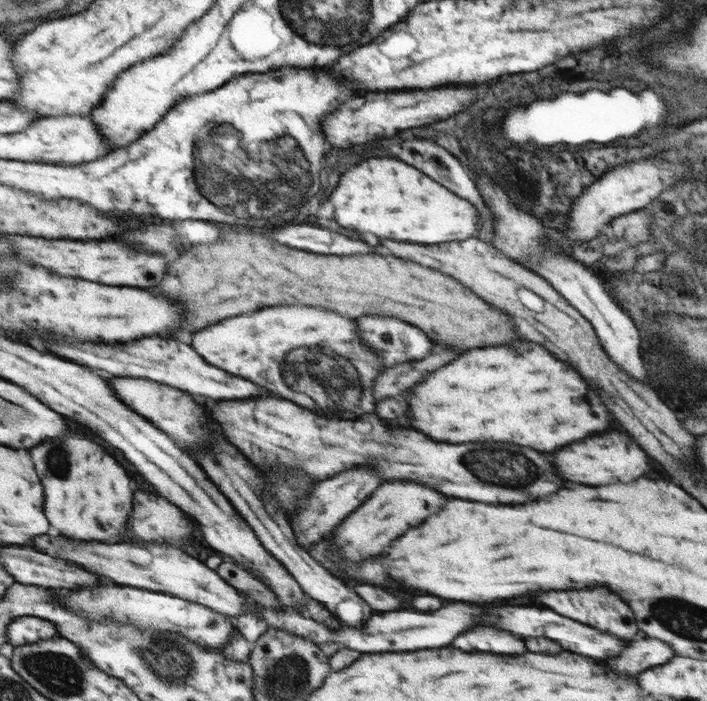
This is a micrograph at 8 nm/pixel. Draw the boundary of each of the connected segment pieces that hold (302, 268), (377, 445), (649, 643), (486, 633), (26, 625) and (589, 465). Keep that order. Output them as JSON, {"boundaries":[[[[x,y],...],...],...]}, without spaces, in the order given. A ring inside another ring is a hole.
{"boundaries":[[[[247,232],[247,244],[223,236],[223,240],[217,240],[215,244],[191,248],[171,264],[171,276],[167,276],[165,288],[157,290],[167,292],[167,296],[181,300],[189,308],[187,324],[175,332],[165,332],[165,338],[173,338],[183,330],[203,330],[225,318],[261,310],[261,300],[263,306],[311,304],[335,308],[335,312],[343,312],[343,316],[351,318],[361,314],[403,316],[403,320],[411,320],[411,324],[419,324],[431,340],[455,348],[505,344],[513,338],[507,334],[511,322],[505,314],[495,308],[491,310],[491,306],[479,298],[475,300],[475,294],[439,272],[393,256],[319,256],[251,232]],[[209,278],[213,278],[213,286],[209,286]]],[[[251,398],[251,400],[219,400],[219,402],[203,402],[209,406],[211,418],[223,430],[229,442],[233,442],[243,454],[247,454],[255,464],[291,464],[295,468],[303,468],[307,474],[327,480],[355,464],[371,462],[377,472],[385,480],[419,480],[421,484],[431,484],[431,488],[439,488],[445,496],[455,496],[463,500],[475,502],[499,502],[499,504],[523,504],[533,502],[537,498],[545,498],[563,488],[563,480],[555,474],[551,456],[539,454],[531,448],[521,448],[515,444],[489,444],[489,442],[471,442],[471,444],[447,444],[433,442],[421,432],[415,430],[389,430],[377,420],[369,420],[371,416],[363,416],[359,420],[329,420],[317,416],[311,410],[305,410],[289,400],[279,398]]],[[[637,638],[637,642],[631,642],[631,648],[623,652],[623,656],[607,658],[619,672],[627,674],[639,674],[643,669],[667,663],[675,657],[675,651],[667,643],[655,638]]],[[[475,626],[469,632],[463,632],[459,640],[455,640],[455,648],[463,648],[463,652],[495,652],[495,654],[521,654],[525,652],[523,642],[517,640],[507,630]]],[[[23,616],[23,618],[15,618],[9,626],[7,626],[7,644],[12,647],[25,646],[25,644],[33,644],[41,640],[51,639],[57,636],[59,630],[55,624],[35,618],[35,616]]],[[[607,432],[603,436],[579,440],[579,444],[571,444],[571,448],[563,448],[563,452],[555,452],[553,456],[555,464],[559,464],[559,476],[585,486],[631,482],[637,478],[637,474],[645,476],[651,470],[649,456],[637,448],[631,436],[619,432]]]]}

